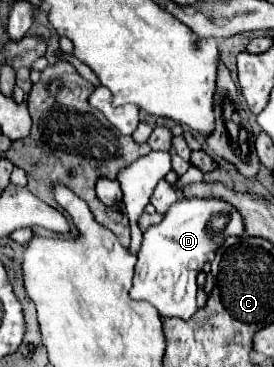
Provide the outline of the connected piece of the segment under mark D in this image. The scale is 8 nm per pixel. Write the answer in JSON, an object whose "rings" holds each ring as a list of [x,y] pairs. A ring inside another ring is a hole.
{"rings":[[[182,199],[176,201],[164,215],[162,223],[152,225],[144,231],[142,249],[138,253],[134,285],[130,297],[136,301],[148,301],[158,309],[162,317],[178,317],[182,321],[190,319],[196,307],[196,277],[202,267],[210,261],[210,255],[218,251],[226,237],[244,235],[242,217],[238,211],[218,199]],[[214,215],[226,217],[226,227],[220,233],[210,233],[210,221]]]}

